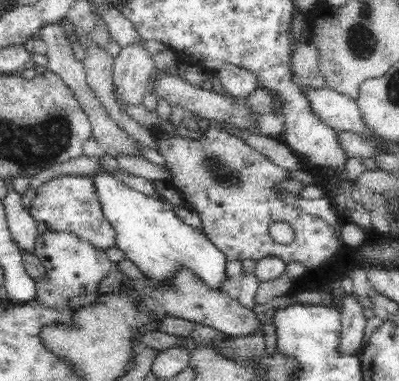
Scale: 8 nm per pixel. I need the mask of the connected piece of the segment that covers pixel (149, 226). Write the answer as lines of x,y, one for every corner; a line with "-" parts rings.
99,165
98,171
94,171
90,177
96,186
102,213
115,230
114,245
124,252
124,257
146,278
162,280
164,284
169,285
168,281
177,269
184,267
208,287
220,289
220,283
225,278
226,256
206,235
183,223
165,201
148,197
128,187
102,165

